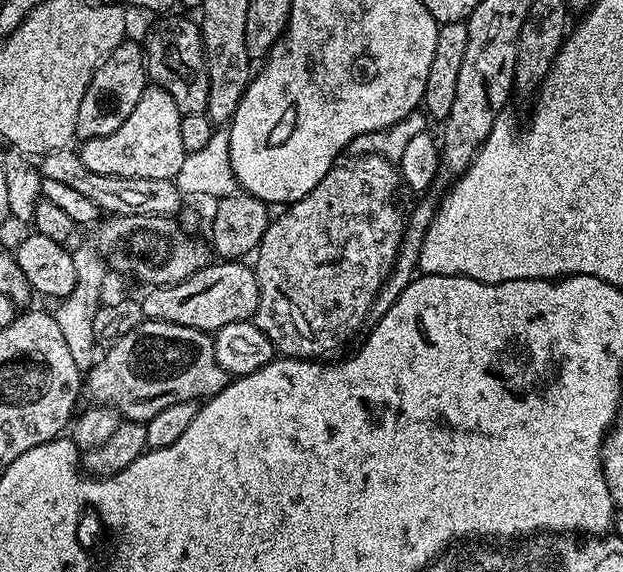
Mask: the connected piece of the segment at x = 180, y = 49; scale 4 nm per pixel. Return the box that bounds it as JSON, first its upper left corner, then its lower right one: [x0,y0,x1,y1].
[144,17,208,113]

